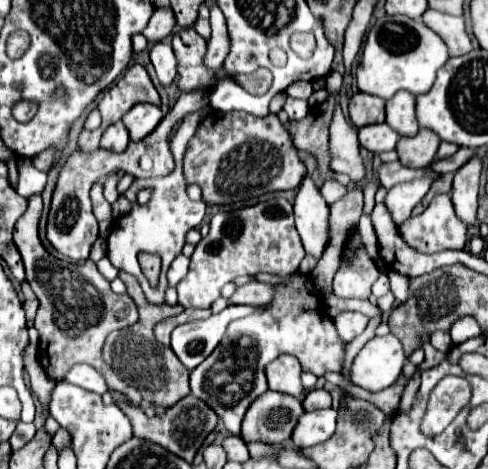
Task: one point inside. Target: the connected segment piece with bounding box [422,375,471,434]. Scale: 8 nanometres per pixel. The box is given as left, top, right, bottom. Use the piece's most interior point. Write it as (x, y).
(442, 409)

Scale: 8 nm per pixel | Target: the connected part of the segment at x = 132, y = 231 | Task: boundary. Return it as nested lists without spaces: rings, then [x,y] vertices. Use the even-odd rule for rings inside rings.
[[[194,112],[194,114],[188,114],[182,124],[174,130],[172,138],[170,138],[170,150],[172,150],[172,156],[174,156],[174,170],[172,174],[168,176],[160,176],[160,178],[152,178],[152,180],[134,180],[132,186],[124,192],[124,196],[132,202],[132,212],[126,214],[126,216],[120,216],[118,220],[114,220],[112,224],[112,230],[110,230],[109,235],[106,239],[107,242],[107,257],[110,258],[110,262],[116,266],[116,268],[122,268],[130,274],[134,274],[144,290],[144,296],[148,302],[152,304],[164,304],[164,294],[166,294],[166,270],[168,266],[172,264],[172,260],[182,252],[184,248],[184,238],[186,238],[186,232],[190,228],[196,228],[202,220],[206,213],[206,203],[202,202],[192,202],[186,194],[186,186],[188,182],[184,180],[182,176],[182,158],[184,158],[184,152],[186,152],[186,144],[188,140],[194,136],[196,132],[196,126],[202,122],[202,116],[204,112]],[[140,188],[154,188],[154,194],[150,198],[148,204],[140,206],[136,204],[136,194]],[[138,250],[144,250],[144,252],[150,252],[150,254],[158,254],[162,258],[162,272],[160,272],[160,284],[158,288],[150,288],[146,276],[142,274],[140,266],[136,264],[136,254]]]

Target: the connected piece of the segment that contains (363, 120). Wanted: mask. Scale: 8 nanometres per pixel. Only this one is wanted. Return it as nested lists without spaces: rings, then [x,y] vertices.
[[[356,92],[348,104],[350,120],[356,128],[384,122],[384,100],[364,92]]]

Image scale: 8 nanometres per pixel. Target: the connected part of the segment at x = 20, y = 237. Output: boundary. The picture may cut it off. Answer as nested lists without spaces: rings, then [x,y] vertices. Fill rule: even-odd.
[[[36,194],[28,200],[28,210],[18,218],[14,226],[14,242],[26,266],[26,280],[30,282],[40,302],[34,328],[40,332],[38,360],[44,372],[54,382],[60,382],[74,364],[86,362],[106,378],[110,390],[124,394],[132,404],[140,406],[142,402],[140,392],[136,388],[128,388],[128,384],[122,382],[118,374],[102,360],[102,346],[106,336],[112,330],[132,326],[138,320],[138,308],[134,300],[128,294],[112,292],[110,282],[98,272],[92,260],[86,260],[84,264],[68,264],[48,254],[38,238],[40,212],[42,212],[42,198],[40,194]]]

